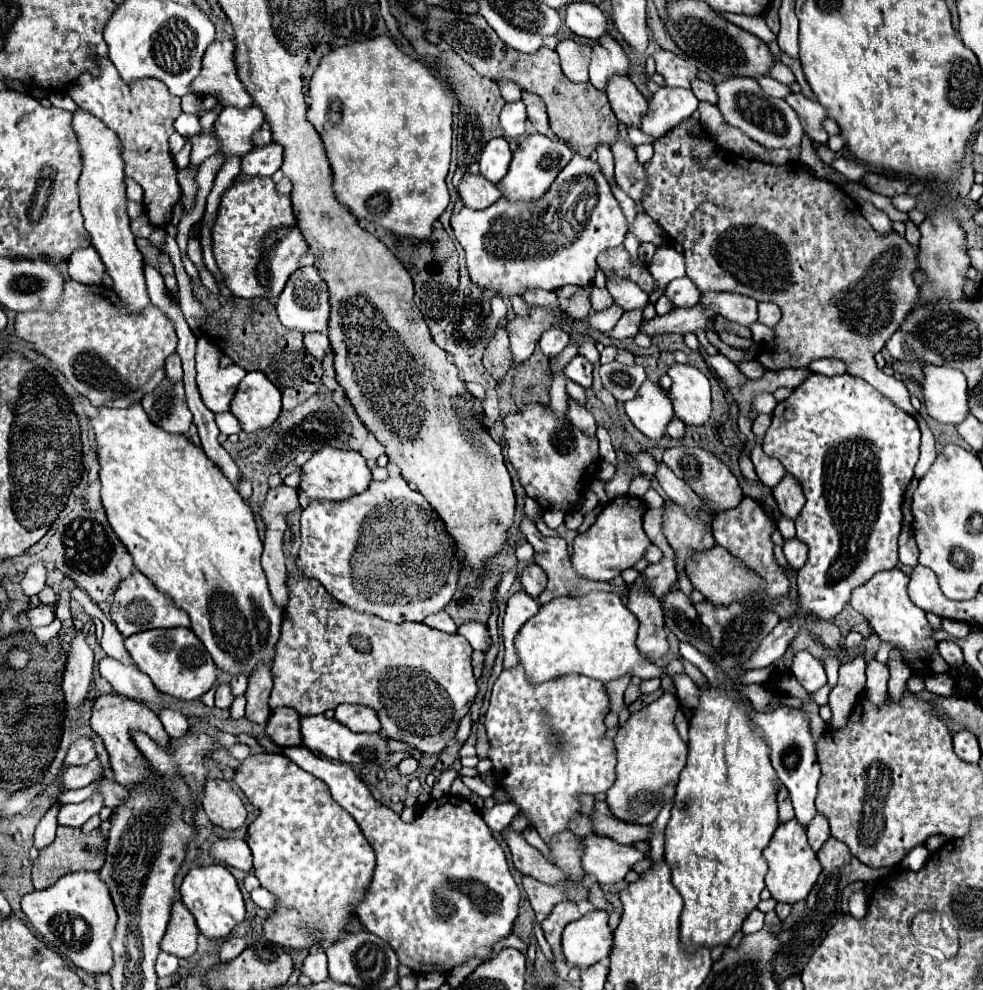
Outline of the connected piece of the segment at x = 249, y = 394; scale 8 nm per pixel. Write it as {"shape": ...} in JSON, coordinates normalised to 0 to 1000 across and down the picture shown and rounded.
{"shape":[[[251,376],[245,384],[235,418],[243,424],[249,436],[274,432],[286,416],[286,396],[266,376]]]}

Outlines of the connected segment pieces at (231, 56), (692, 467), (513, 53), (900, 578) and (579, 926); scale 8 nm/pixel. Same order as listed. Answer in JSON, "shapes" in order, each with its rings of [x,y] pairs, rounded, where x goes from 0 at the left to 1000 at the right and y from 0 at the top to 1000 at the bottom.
{"shapes":[[[[219,40],[207,59],[204,75],[196,81],[196,95],[221,97],[227,107],[253,109],[257,105],[253,93],[245,85],[239,67],[239,44],[235,40]]],[[[689,451],[689,453],[677,455],[674,467],[687,477],[689,483],[697,485],[697,487],[701,489],[701,493],[705,493],[705,495],[711,499],[711,503],[719,505],[721,511],[723,511],[723,515],[725,515],[727,519],[752,511],[752,507],[754,507],[754,503],[756,503],[756,497],[754,497],[754,493],[752,493],[750,483],[748,483],[748,481],[744,479],[744,475],[742,475],[729,461],[725,461],[723,457],[717,457],[715,453],[709,453],[709,451]]],[[[436,8],[436,30],[449,34],[449,38],[475,63],[483,69],[485,75],[497,81],[520,81],[530,91],[546,95],[558,115],[558,125],[565,137],[583,147],[593,160],[599,160],[601,154],[609,145],[622,147],[628,141],[628,119],[620,107],[617,95],[603,89],[599,83],[583,85],[571,73],[569,59],[565,51],[550,48],[546,55],[530,55],[526,51],[518,51],[510,38],[506,38],[504,30],[493,22],[487,14],[461,14],[459,10]]],[[[915,574],[894,578],[882,590],[868,596],[864,610],[884,626],[886,634],[898,648],[910,651],[910,655],[919,661],[923,673],[931,681],[941,681],[947,677],[947,665],[953,655],[953,648],[949,646],[951,636],[943,628],[941,618],[925,606],[923,590],[925,590],[925,584]]],[[[603,919],[581,931],[573,939],[573,964],[579,974],[597,978],[624,960],[624,939],[620,935],[620,921]]]]}

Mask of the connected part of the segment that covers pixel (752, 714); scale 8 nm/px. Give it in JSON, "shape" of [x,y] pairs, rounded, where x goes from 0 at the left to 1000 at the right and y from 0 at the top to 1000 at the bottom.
{"shape":[[[762,713],[762,727],[768,735],[776,739],[776,745],[780,754],[784,756],[784,772],[792,784],[792,788],[803,798],[805,812],[809,816],[809,828],[821,836],[823,830],[829,826],[829,804],[831,804],[831,790],[835,784],[831,762],[829,762],[829,749],[823,739],[823,725],[815,715],[790,715],[786,719],[770,719]]]}

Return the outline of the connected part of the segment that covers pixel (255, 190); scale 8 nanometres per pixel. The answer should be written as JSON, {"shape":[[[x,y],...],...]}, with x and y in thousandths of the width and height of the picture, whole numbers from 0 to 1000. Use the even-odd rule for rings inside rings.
{"shape":[[[241,178],[237,186],[227,194],[223,210],[221,210],[221,220],[215,230],[215,242],[217,242],[217,259],[219,265],[229,279],[231,291],[245,301],[272,301],[280,303],[286,293],[290,291],[290,285],[294,279],[304,271],[306,259],[312,257],[314,248],[310,240],[306,238],[302,230],[302,222],[298,216],[298,206],[294,198],[286,198],[280,190],[278,180],[274,178]]]}

